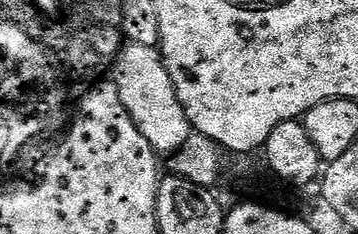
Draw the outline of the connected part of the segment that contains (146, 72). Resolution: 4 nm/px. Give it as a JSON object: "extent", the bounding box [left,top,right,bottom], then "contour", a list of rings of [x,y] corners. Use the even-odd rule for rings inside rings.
{"extent":[112,43,192,151],"contour":[[[134,43],[119,54],[117,67],[118,72],[112,75],[112,82],[120,89],[120,101],[124,101],[124,109],[128,109],[128,117],[132,117],[136,129],[140,129],[144,137],[148,137],[148,145],[152,145],[155,151],[179,151],[184,141],[188,141],[192,128],[184,113],[184,105],[180,105],[180,97],[176,97],[172,77],[168,77],[161,50],[158,47],[145,47]]]}

